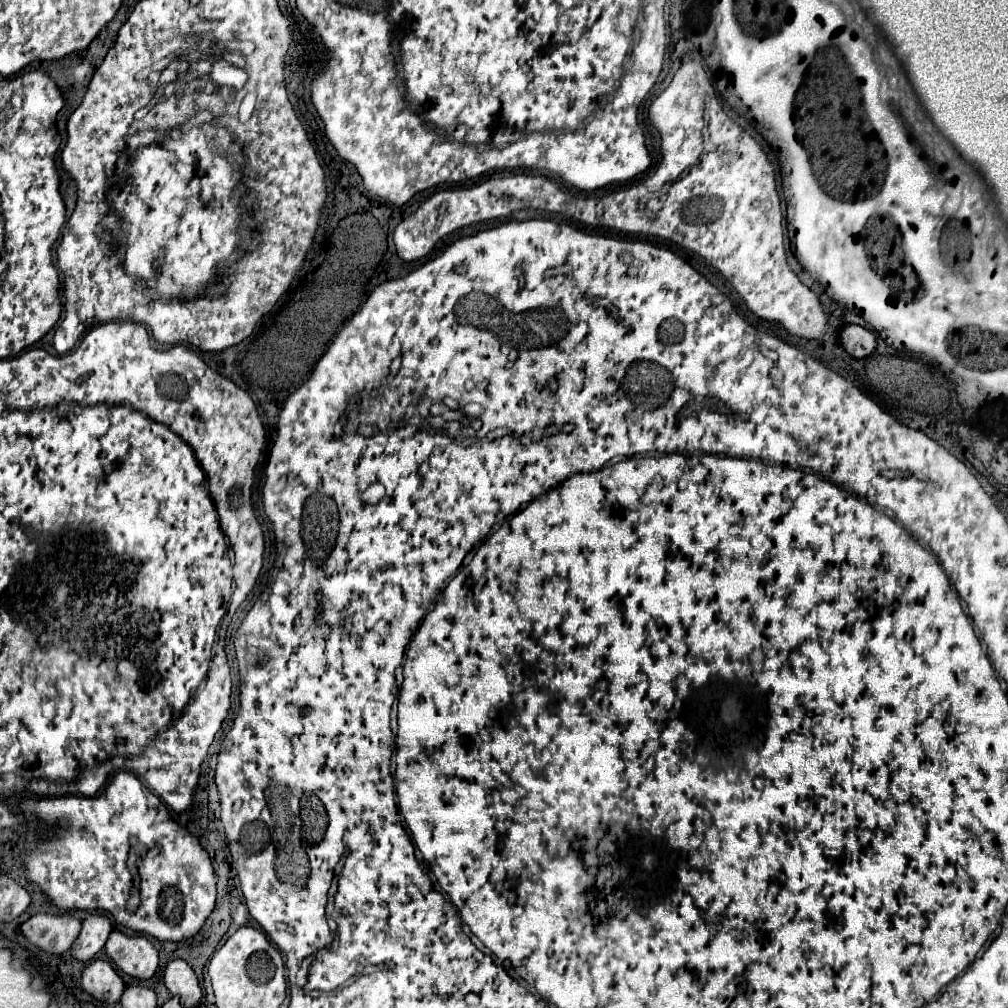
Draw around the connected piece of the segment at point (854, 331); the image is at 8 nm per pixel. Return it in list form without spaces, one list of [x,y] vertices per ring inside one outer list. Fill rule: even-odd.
[[[860,325],[844,327],[840,333],[840,343],[852,357],[868,357],[876,347],[874,335]]]

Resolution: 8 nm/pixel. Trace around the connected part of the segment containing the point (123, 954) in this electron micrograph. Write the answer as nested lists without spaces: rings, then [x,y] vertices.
[[[112,931],[108,941],[106,941],[106,957],[126,975],[134,977],[134,979],[150,979],[156,969],[158,969],[158,951],[154,949],[154,945],[144,937],[144,935],[126,935],[120,931]]]

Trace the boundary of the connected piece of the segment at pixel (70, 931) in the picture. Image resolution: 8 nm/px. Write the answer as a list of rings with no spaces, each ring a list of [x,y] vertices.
[[[38,913],[22,925],[22,933],[38,949],[50,955],[62,955],[72,947],[74,939],[78,937],[80,921],[70,913]]]

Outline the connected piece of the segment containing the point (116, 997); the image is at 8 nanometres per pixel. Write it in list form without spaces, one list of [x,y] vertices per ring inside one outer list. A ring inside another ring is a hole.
[[[96,959],[82,973],[82,989],[98,1001],[118,1003],[124,993],[124,981],[108,959]]]

